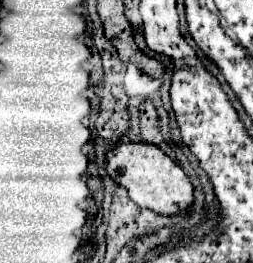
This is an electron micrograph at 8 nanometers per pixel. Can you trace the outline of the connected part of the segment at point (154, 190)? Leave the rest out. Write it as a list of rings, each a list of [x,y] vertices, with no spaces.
[[[122,136],[120,142],[106,152],[106,172],[108,176],[122,184],[128,190],[128,196],[142,208],[150,208],[156,214],[172,216],[182,210],[188,210],[194,200],[194,188],[184,174],[184,170],[172,162],[158,146],[148,142],[136,142],[128,136]]]

